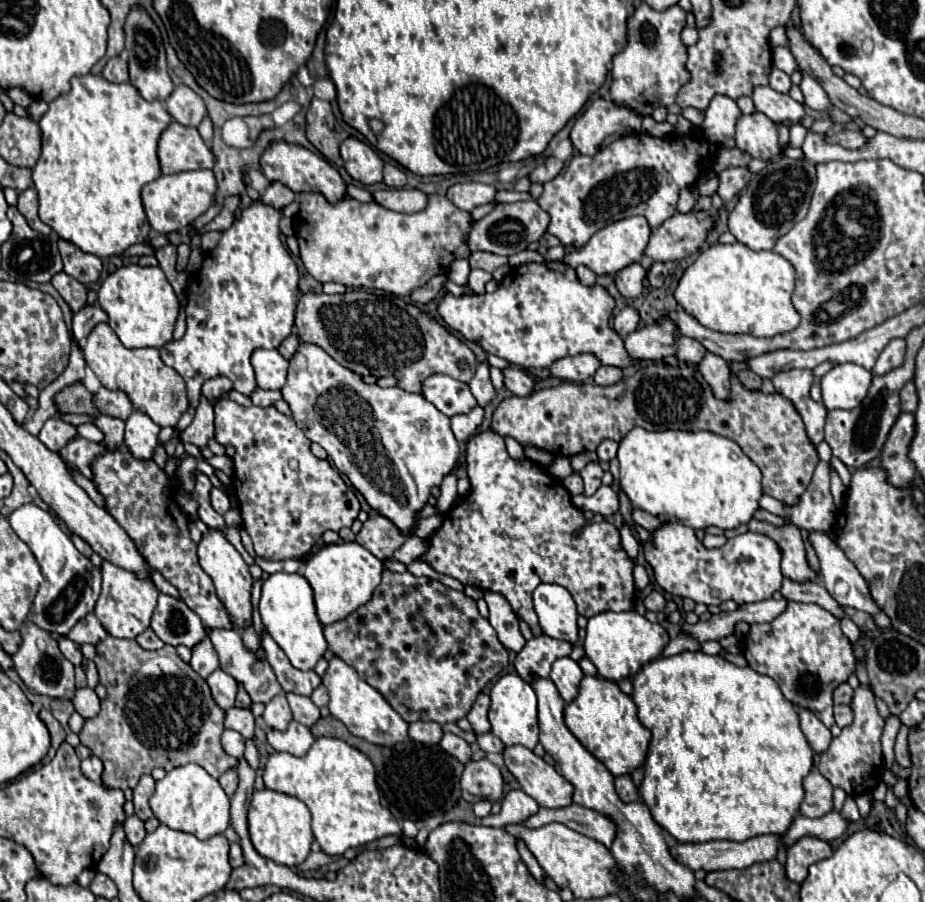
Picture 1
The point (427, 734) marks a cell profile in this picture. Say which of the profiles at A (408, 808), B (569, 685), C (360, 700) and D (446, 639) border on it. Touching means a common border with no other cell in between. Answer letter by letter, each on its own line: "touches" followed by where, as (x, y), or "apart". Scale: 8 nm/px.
A: touches (422, 743)
B: apart
C: touches (407, 731)
D: touches (426, 720)

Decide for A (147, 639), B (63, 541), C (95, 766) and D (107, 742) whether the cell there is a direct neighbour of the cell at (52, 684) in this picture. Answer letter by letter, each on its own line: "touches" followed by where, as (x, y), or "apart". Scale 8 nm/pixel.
A: apart
B: touches (41, 629)
C: apart
D: apart

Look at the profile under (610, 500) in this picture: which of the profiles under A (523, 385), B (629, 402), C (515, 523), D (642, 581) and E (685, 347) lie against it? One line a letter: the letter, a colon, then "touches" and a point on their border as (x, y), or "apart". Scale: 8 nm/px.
A: apart
B: apart
C: touches (575, 505)
D: apart
E: apart

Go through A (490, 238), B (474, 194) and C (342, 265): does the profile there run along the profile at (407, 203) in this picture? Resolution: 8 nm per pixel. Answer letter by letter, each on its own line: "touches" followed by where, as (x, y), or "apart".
A: apart
B: apart
C: touches (401, 211)

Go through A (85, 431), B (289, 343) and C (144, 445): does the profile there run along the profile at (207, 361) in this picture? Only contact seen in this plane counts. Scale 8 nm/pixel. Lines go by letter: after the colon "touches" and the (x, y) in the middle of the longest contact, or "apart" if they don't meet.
A: apart
B: touches (282, 340)
C: apart

